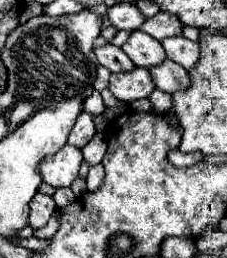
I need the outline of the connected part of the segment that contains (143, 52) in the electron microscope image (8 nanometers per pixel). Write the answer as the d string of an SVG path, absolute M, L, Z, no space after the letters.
M138 29L132 31L130 39L122 45L122 49L134 61L136 67L154 67L166 59L162 45L154 37Z

